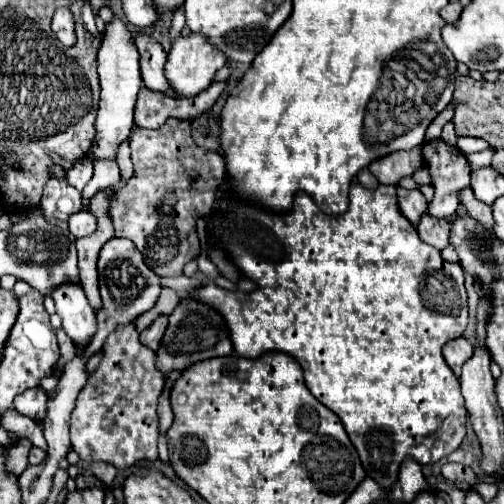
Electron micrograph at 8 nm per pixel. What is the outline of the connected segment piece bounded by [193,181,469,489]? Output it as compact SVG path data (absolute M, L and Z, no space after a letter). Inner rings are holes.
M353 181L349 191L351 191L351 209L347 209L347 213L337 215L337 217L321 213L319 207L313 203L313 199L305 193L295 197L293 209L287 213L271 213L271 211L265 211L261 207L229 199L229 195L221 197L221 201L219 201L221 213L217 213L213 219L209 219L209 231L213 237L217 237L217 243L223 243L223 249L227 249L231 253L231 259L235 259L241 273L247 279L251 279L257 285L257 289L241 295L235 291L225 291L221 287L217 287L215 283L205 283L205 287L201 291L193 293L193 297L211 305L213 309L217 309L225 317L237 355L247 357L247 359L257 359L263 353L281 351L281 353L287 353L293 359L297 359L297 363L303 367L305 383L307 383L309 391L315 395L317 401L321 401L325 407L329 407L333 413L339 415L349 439L353 441L353 445L359 453L359 459L365 467L365 473L371 479L375 479L381 487L389 489L397 481L399 467L401 467L405 457L413 457L419 465L433 465L439 459L453 453L465 437L467 411L465 411L459 379L445 363L441 349L447 341L461 337L465 327L467 327L467 321L469 321L467 319L469 317L467 293L465 293L465 285L463 285L463 269L457 263L443 261L441 253L435 247L421 243L415 227L401 215L399 207L397 207L395 187L379 185L377 189L371 191L371 189L361 187L357 181Z

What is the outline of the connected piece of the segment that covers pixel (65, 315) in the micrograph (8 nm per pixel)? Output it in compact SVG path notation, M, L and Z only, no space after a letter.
M69 281L53 291L53 301L57 315L63 319L63 329L77 345L87 345L87 341L97 331L95 311L91 309L83 289Z

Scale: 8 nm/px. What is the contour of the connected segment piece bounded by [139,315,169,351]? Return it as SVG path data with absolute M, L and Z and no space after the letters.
M159 315L145 331L141 331L139 339L145 347L149 347L151 351L159 351L159 345L161 345L161 339L165 335L165 327L167 327L167 321L169 317L167 315Z

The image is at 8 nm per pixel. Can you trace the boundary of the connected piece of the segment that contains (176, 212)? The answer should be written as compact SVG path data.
M167 119L165 125L161 125L157 131L143 131L133 133L129 137L131 147L131 161L135 165L135 175L111 197L111 221L115 225L117 237L127 237L135 243L135 247L141 251L145 263L161 277L175 277L181 275L183 265L191 259L197 259L201 255L199 237L195 231L197 217L205 211L203 205L211 205L217 199L217 187L223 181L225 163L219 153L207 151L203 147L197 147L191 139L191 125L183 119Z

